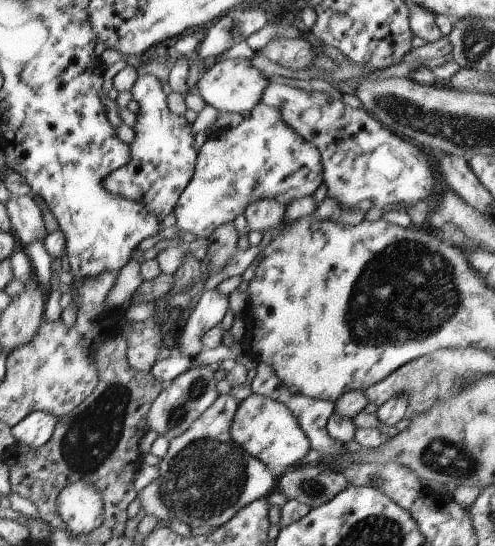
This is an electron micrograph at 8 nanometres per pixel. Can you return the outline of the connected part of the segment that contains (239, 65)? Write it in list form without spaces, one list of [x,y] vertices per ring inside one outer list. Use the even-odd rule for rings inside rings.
[[[250,58],[226,59],[205,69],[197,79],[198,95],[217,112],[250,112],[259,103],[268,78],[250,64]]]

